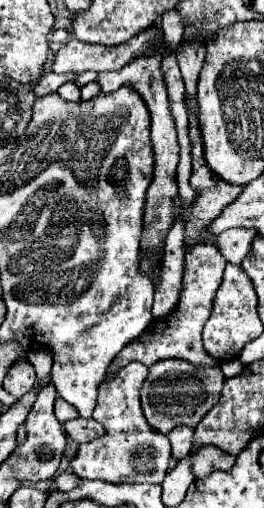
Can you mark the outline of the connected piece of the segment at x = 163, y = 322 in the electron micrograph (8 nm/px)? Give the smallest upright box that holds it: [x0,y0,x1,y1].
[103,244,227,380]

